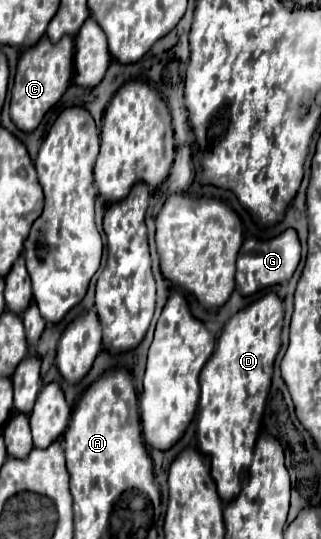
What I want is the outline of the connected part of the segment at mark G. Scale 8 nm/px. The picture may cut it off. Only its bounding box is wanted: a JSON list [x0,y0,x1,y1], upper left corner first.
[236,228,300,296]

